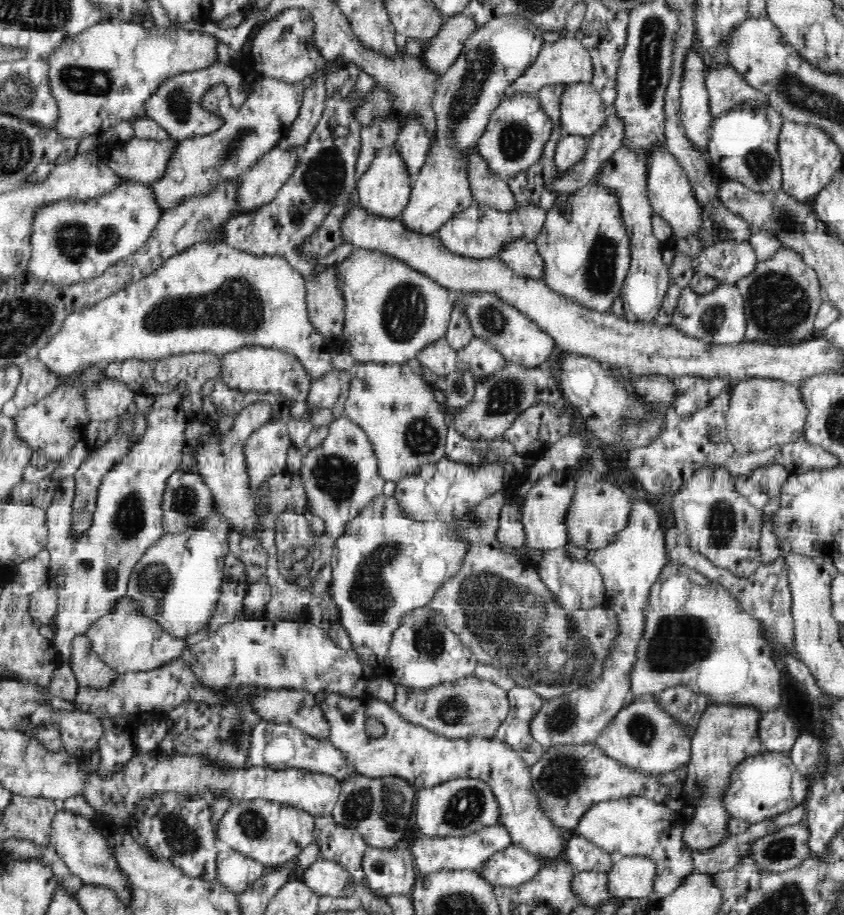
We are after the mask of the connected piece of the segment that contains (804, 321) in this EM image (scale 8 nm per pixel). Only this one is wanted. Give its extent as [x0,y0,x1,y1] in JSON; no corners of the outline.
[734,247,823,346]

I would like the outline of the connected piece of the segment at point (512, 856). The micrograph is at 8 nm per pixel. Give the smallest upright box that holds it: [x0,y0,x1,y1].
[478,845,548,886]

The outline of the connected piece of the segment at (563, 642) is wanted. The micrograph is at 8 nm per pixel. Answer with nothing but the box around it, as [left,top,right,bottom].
[427,491,596,702]

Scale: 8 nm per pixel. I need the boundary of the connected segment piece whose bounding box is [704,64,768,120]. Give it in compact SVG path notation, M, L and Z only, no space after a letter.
M711 64L705 70L704 87L712 119L738 106L764 104L768 99L744 81L744 77L728 65Z

